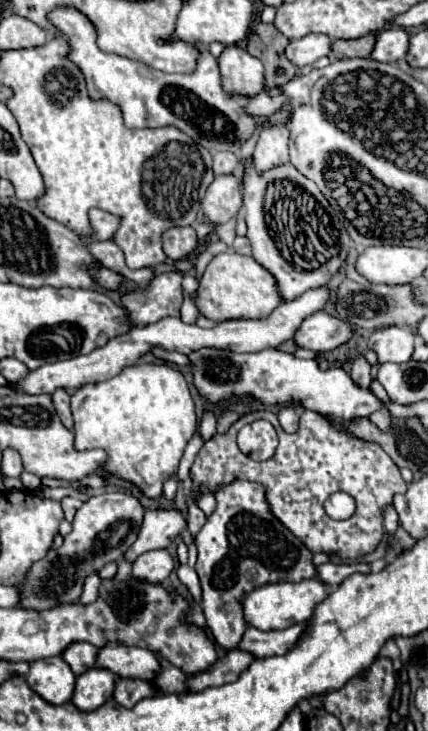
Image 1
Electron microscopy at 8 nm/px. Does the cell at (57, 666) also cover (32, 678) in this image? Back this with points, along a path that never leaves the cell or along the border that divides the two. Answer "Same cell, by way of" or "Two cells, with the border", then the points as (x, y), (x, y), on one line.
Same cell, by way of (44, 671)

